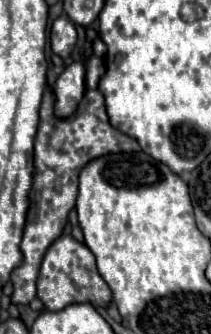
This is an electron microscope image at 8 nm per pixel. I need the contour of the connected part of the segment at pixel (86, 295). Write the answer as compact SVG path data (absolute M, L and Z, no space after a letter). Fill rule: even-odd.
M60 236L46 252L38 276L38 298L44 302L46 310L62 310L72 302L90 302L94 306L106 306L112 296L108 284L102 280L96 268L94 254L72 236Z

